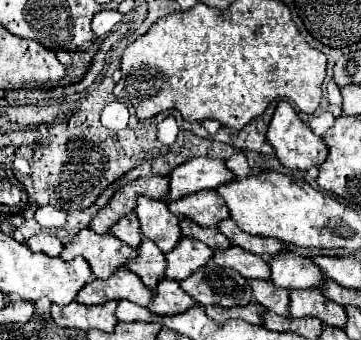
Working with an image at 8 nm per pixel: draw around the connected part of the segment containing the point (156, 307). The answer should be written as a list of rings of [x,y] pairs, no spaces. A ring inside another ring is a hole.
[[[164,278],[162,284],[158,284],[156,288],[156,296],[148,306],[148,310],[158,316],[174,316],[194,308],[194,304],[196,302],[180,288],[178,282]]]

